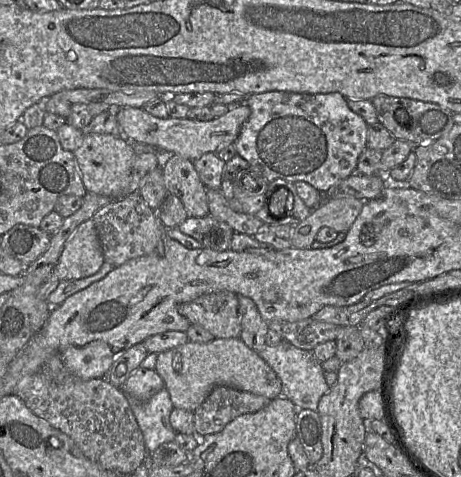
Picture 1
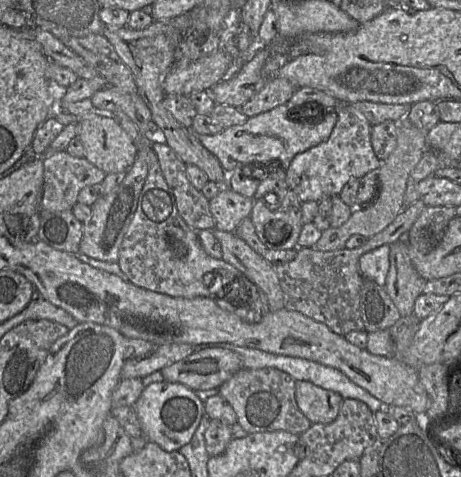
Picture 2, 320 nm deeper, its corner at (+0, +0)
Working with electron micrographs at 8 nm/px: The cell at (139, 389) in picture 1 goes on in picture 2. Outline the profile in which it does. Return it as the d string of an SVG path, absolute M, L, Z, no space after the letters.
M166 381L144 387L134 406L143 436L167 452L178 451L193 437L204 414L204 402L183 384Z

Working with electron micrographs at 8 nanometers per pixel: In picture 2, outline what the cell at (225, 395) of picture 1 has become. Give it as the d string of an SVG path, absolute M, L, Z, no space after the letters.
M275 368L241 369L218 388L218 395L232 406L237 424L248 433L287 431L300 435L312 423L297 406L295 384L289 374Z

